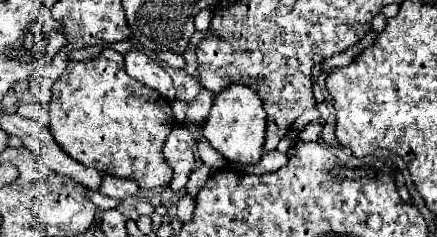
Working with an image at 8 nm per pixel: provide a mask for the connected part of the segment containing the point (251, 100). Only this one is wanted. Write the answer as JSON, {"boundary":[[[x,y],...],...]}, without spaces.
{"boundary":[[[233,84],[225,88],[225,92],[215,96],[211,114],[203,126],[203,136],[211,142],[211,146],[229,162],[239,164],[257,164],[263,154],[263,142],[265,142],[265,118],[263,102],[249,90],[247,86]]]}

